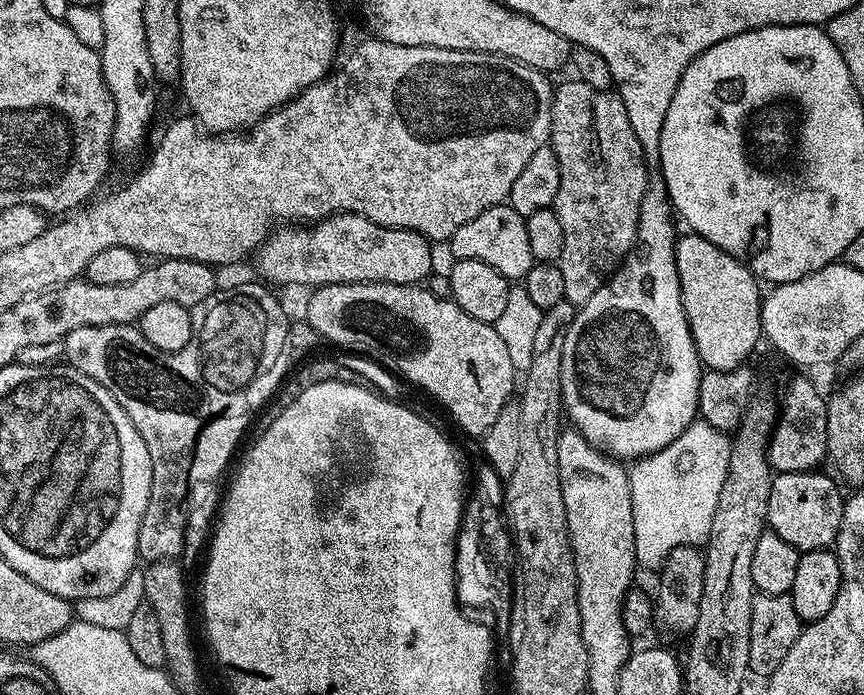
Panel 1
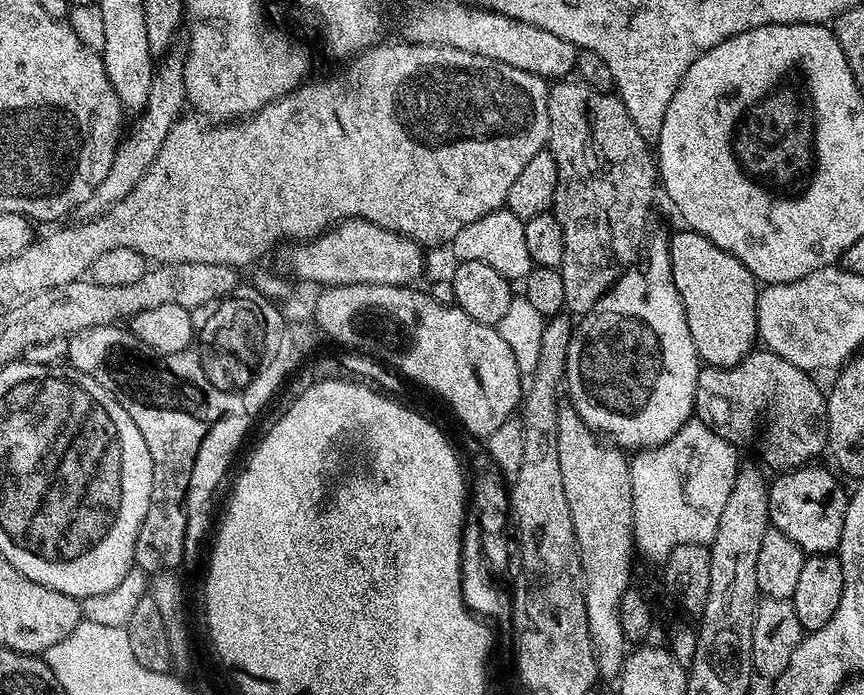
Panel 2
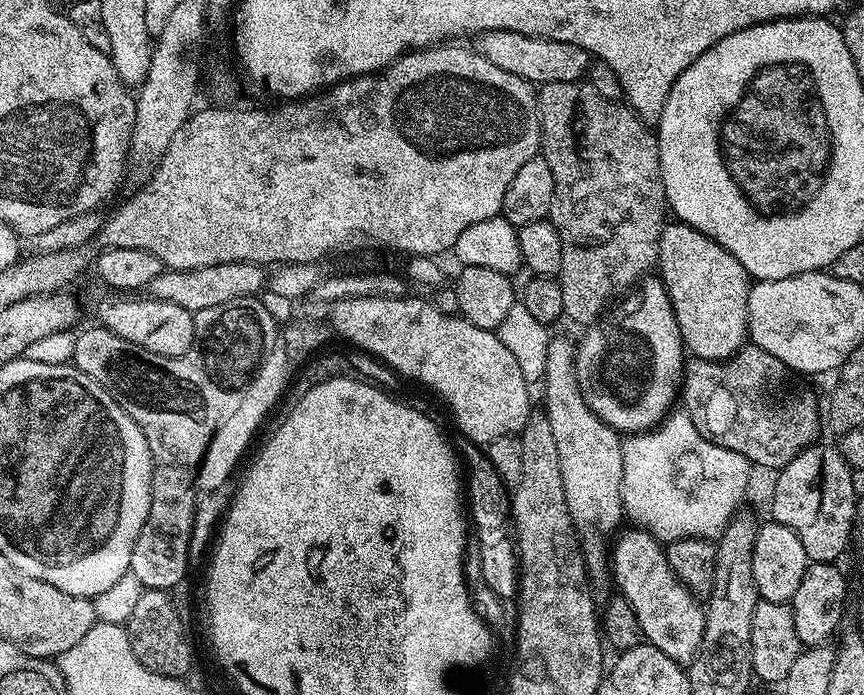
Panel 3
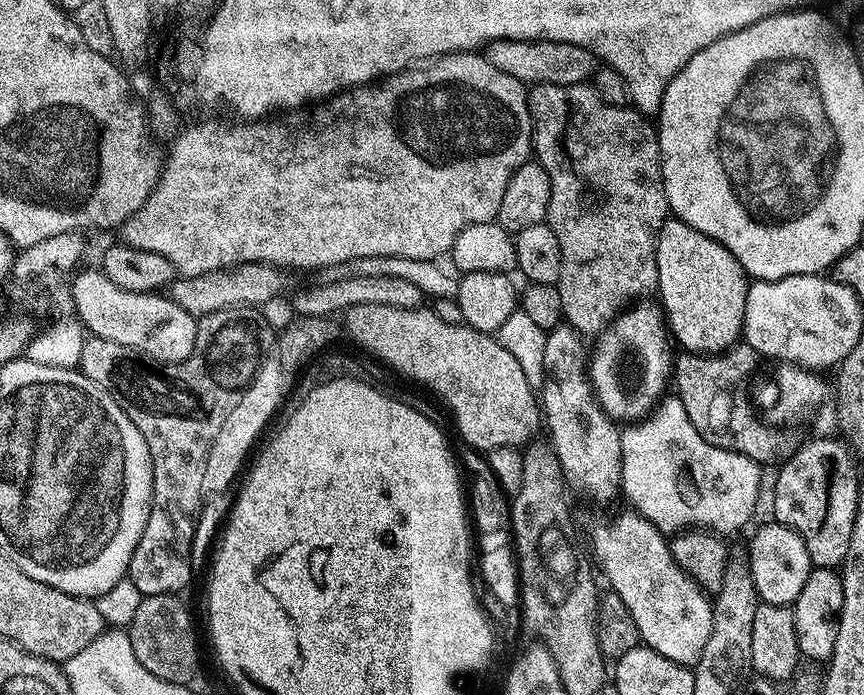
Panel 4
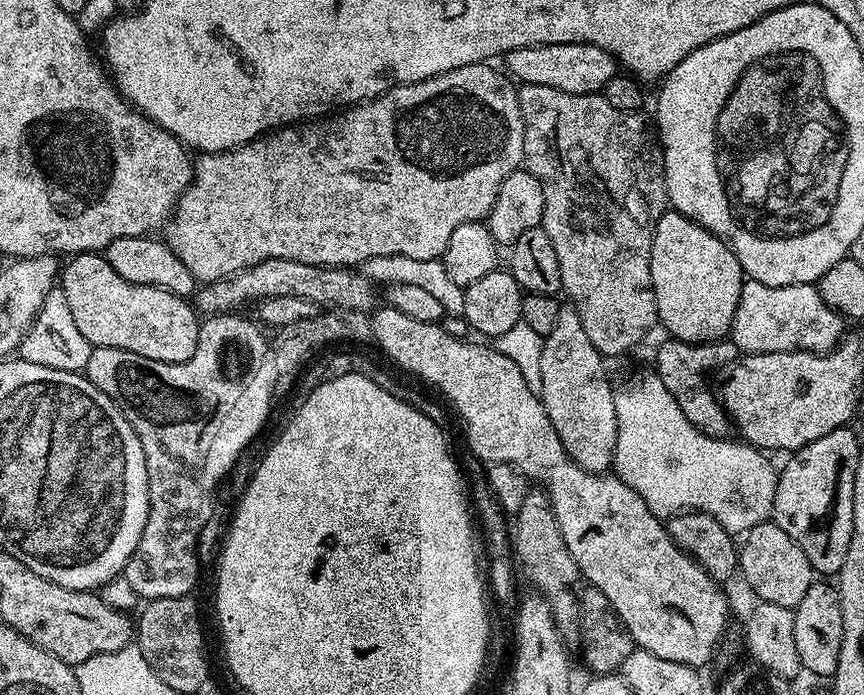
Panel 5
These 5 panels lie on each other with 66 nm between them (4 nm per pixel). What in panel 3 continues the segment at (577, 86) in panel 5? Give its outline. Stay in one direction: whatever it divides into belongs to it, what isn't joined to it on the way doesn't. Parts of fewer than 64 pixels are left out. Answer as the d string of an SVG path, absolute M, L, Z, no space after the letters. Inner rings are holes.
M506 30L483 33L479 40L480 55L494 62L498 70L506 70L506 74L518 74L518 78L530 81L533 86L550 82L583 81L590 63L588 52L582 50L582 46L574 46L570 42L547 40L541 36L527 36Z

